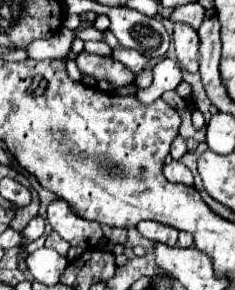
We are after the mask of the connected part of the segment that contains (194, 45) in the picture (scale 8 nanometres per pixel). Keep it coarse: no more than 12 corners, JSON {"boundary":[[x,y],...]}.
{"boundary":[[176,23],[174,39],[178,63],[198,73],[198,39],[190,25]]}

